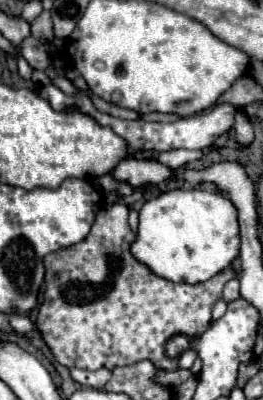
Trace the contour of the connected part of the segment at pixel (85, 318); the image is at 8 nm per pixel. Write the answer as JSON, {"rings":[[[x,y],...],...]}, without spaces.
{"rings":[[[123,204],[105,206],[99,210],[91,232],[83,242],[45,256],[45,296],[37,312],[35,328],[51,348],[57,362],[67,368],[113,370],[117,366],[129,366],[139,360],[151,360],[155,368],[163,370],[179,368],[179,356],[169,358],[165,354],[165,342],[177,334],[185,334],[187,338],[201,336],[211,324],[211,310],[213,304],[221,298],[225,282],[235,278],[233,270],[219,272],[201,284],[159,278],[143,262],[133,258],[131,244],[135,242],[135,234],[129,228],[127,216],[129,208]]]}

